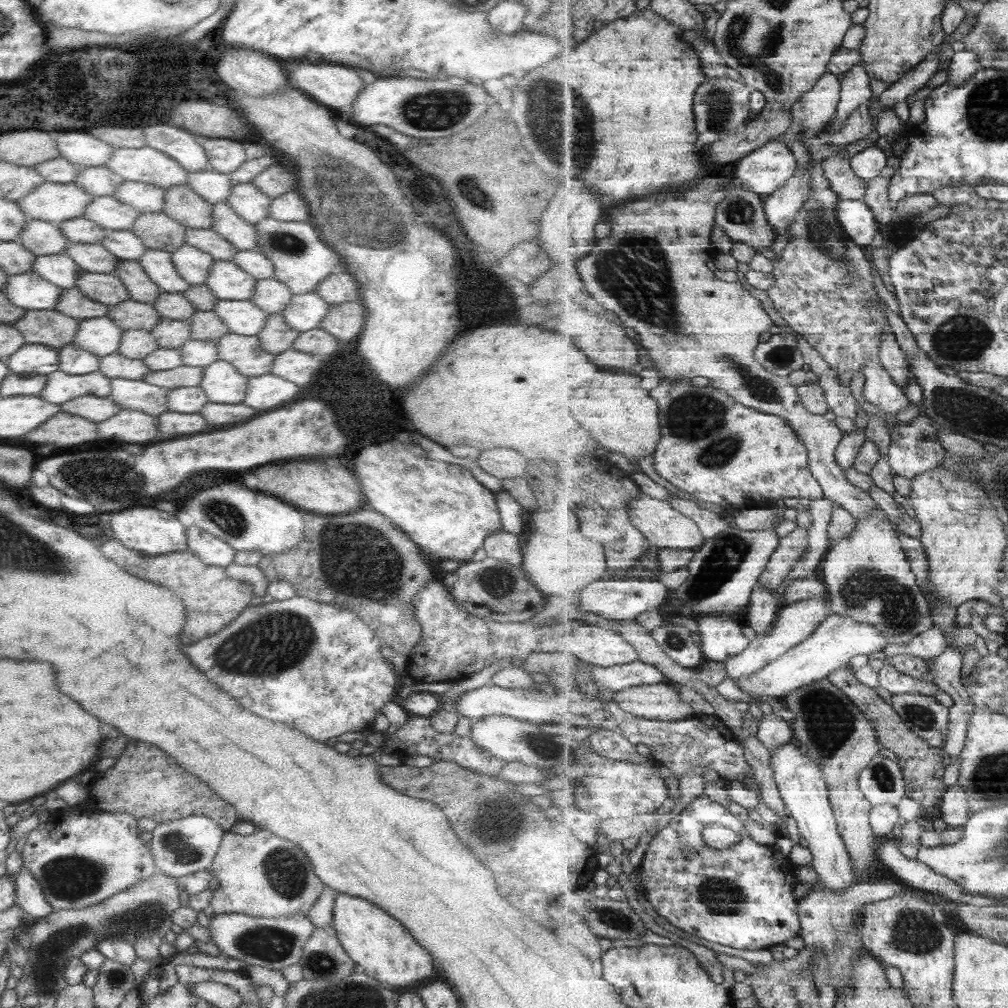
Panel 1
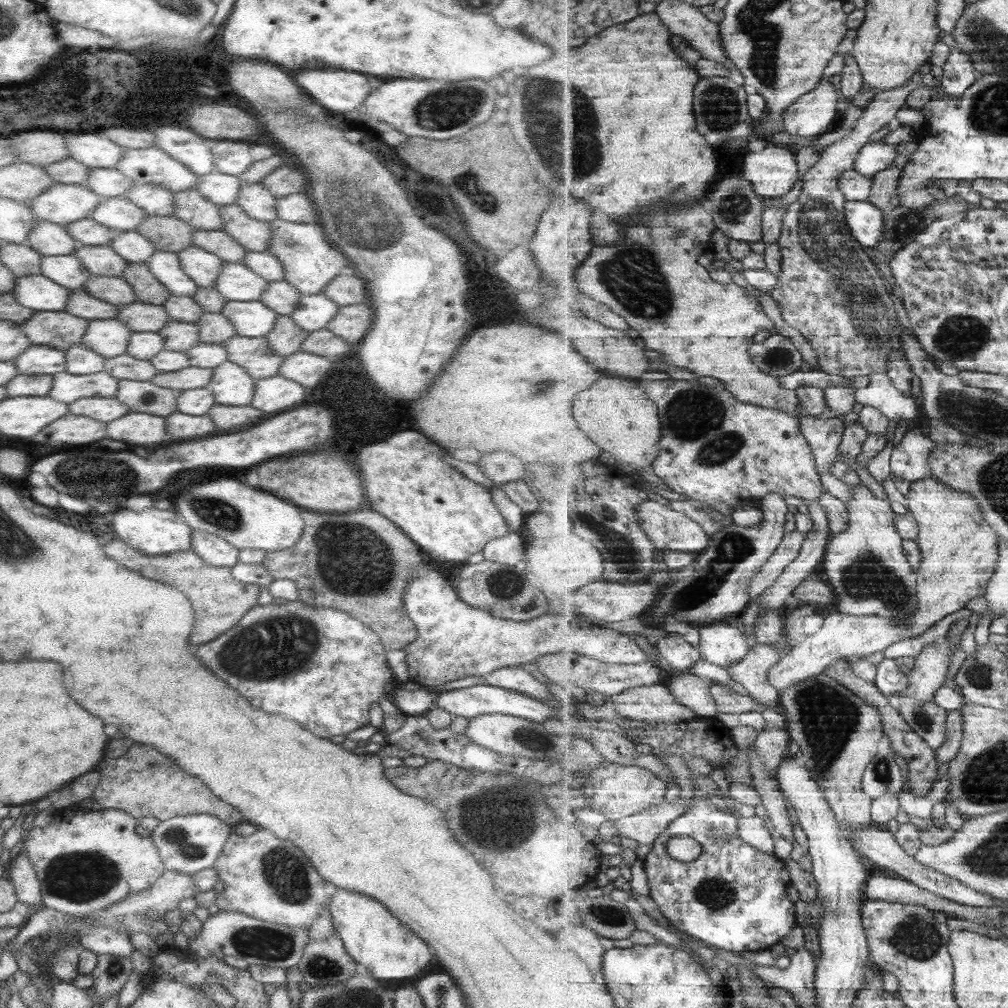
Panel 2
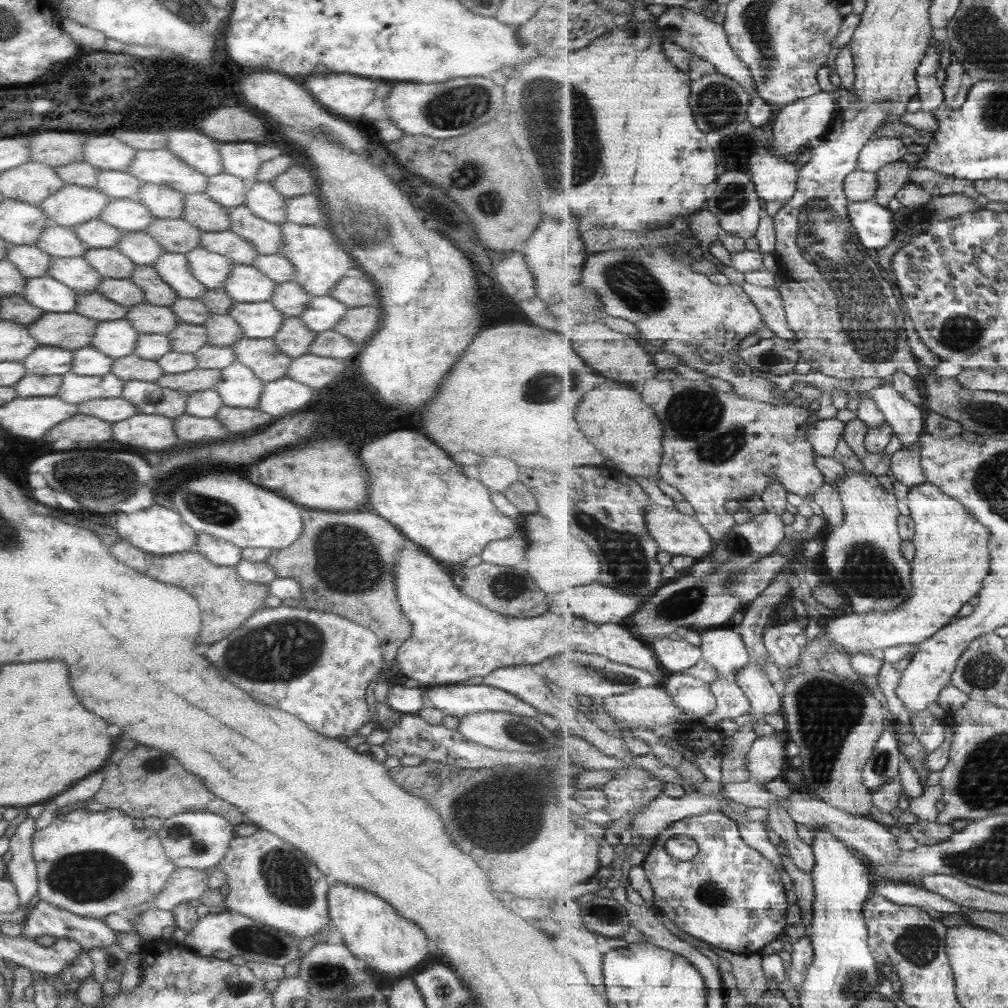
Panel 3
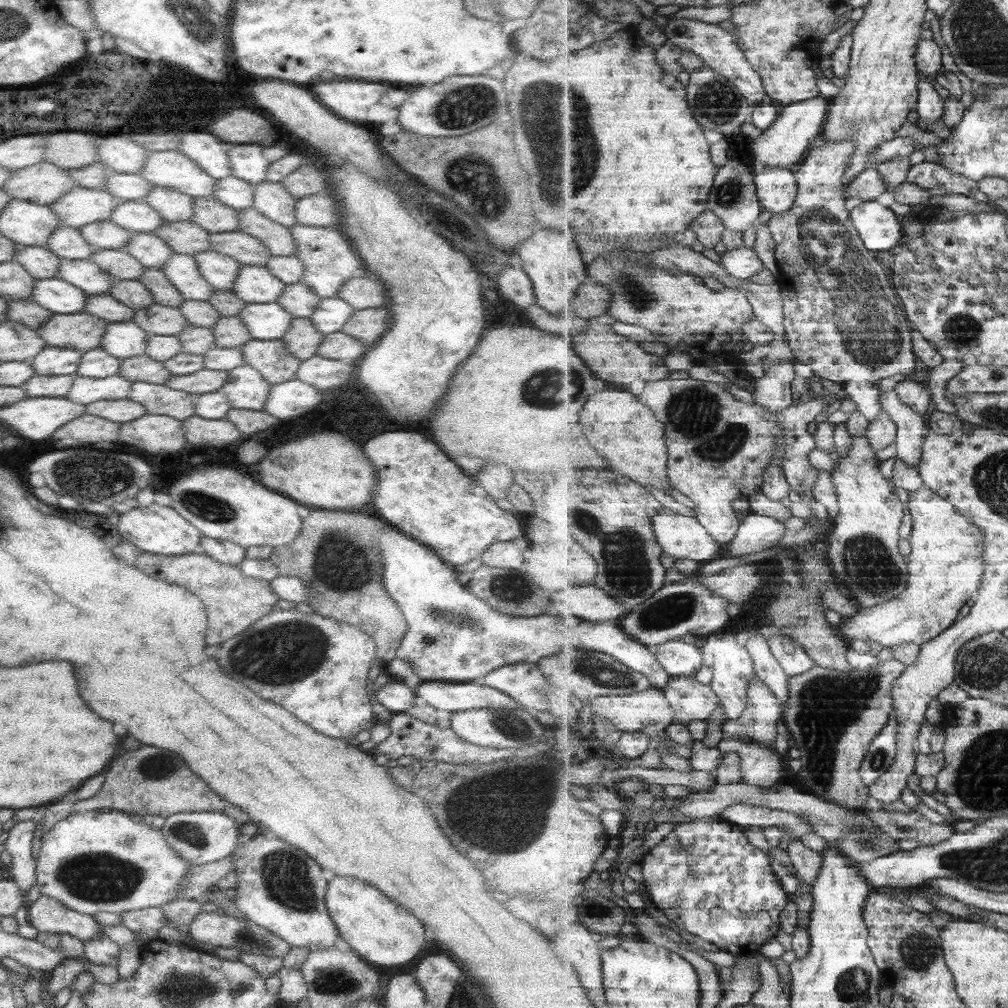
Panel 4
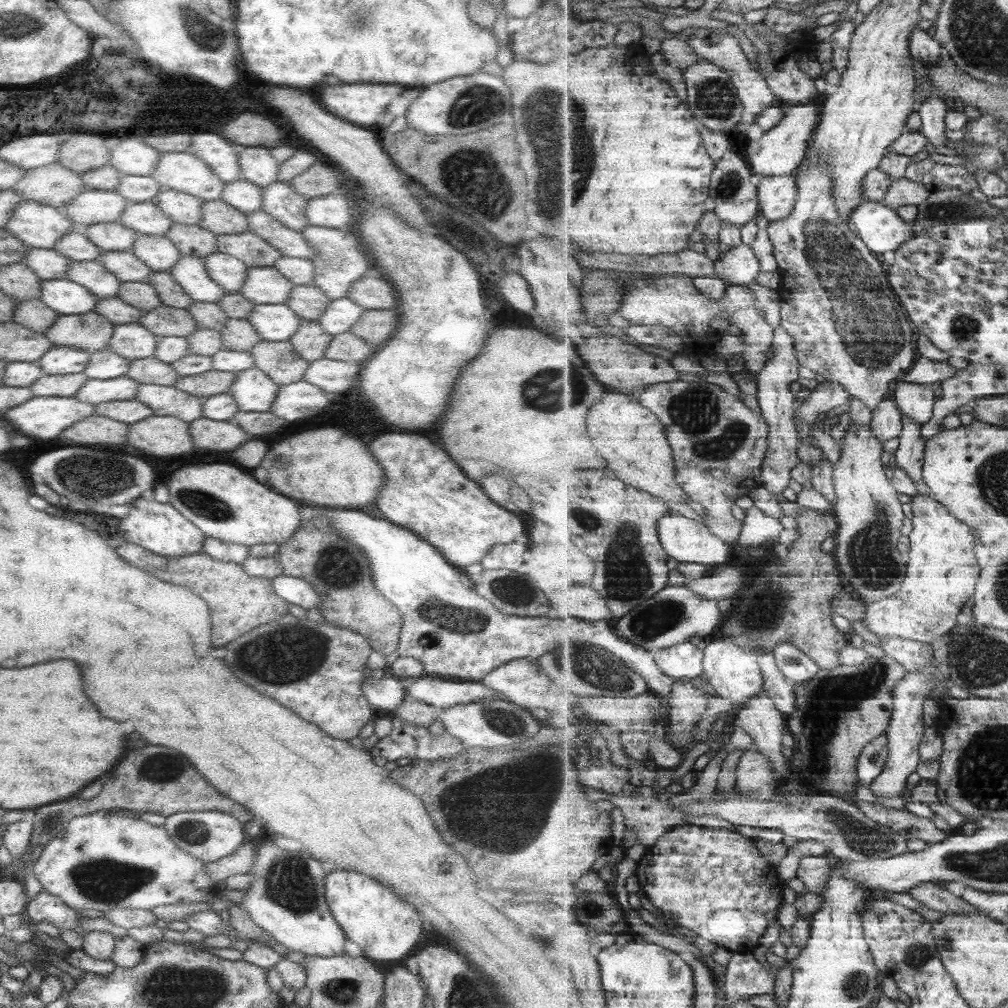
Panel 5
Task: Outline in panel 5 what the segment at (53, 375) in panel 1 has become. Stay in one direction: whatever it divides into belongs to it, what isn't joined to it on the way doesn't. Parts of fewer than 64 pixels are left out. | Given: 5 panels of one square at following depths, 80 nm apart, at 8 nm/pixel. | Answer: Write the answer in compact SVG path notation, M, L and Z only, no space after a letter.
M126 376L107 380L85 379L72 396L85 404L99 404L116 400L131 400L136 393L138 382Z

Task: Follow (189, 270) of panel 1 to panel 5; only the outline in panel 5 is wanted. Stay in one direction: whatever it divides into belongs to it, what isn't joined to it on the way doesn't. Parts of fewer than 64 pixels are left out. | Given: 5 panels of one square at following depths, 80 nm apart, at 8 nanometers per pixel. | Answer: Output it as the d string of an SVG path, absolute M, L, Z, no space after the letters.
M218 251L205 256L202 260L207 276L221 290L229 294L238 293L241 290L241 283L248 269L243 262Z

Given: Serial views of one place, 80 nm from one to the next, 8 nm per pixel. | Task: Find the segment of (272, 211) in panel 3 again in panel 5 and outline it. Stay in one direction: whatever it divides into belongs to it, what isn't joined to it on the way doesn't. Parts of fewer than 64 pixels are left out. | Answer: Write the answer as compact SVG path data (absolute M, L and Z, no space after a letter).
M272 182L262 188L260 209L294 232L307 228L304 206L306 198L299 196L289 183Z

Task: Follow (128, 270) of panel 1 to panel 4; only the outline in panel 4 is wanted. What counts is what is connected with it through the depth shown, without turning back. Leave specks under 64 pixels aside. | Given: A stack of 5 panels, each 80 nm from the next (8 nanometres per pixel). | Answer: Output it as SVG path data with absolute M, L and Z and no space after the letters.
M142 268L136 279L151 293L151 301L155 304L177 309L184 300L177 289L169 284L160 268Z

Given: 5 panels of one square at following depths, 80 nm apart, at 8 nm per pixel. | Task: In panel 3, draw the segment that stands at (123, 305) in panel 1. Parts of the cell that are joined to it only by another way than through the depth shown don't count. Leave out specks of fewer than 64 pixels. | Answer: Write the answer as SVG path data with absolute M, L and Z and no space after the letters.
M146 303L127 308L124 319L131 324L138 334L166 335L179 324L170 308Z

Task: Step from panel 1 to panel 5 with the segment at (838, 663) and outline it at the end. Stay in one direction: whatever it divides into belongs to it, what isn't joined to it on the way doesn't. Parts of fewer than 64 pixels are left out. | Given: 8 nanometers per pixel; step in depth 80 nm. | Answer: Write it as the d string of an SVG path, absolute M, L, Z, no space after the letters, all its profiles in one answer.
M918 494L910 503L913 531L908 535L910 551L906 556L906 579L899 593L869 603L866 618L862 621L879 639L888 636L932 644L935 638L947 635L957 627L957 616L961 608L977 591L982 574L975 550L978 538L974 528L959 520L946 505L935 498Z

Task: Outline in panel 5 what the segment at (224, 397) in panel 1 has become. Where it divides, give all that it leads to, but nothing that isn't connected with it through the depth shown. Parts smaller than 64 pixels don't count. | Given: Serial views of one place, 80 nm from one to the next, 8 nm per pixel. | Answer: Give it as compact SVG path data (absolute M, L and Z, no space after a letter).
M247 368L245 372L235 373L227 393L235 406L243 412L267 412L279 386L273 384L263 372Z

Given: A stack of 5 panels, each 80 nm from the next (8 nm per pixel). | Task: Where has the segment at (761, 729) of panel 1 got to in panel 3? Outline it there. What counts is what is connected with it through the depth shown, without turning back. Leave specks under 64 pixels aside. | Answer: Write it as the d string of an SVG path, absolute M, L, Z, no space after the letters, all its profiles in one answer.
M776 733L753 742L746 759L747 770L751 772L750 782L765 784L782 779L783 772L789 767L786 741L784 733Z

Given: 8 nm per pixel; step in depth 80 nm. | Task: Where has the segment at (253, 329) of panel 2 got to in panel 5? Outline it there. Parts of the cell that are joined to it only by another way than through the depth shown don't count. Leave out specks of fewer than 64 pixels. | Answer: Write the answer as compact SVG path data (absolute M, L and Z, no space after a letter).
M285 303L254 305L246 319L265 342L288 340L301 320Z

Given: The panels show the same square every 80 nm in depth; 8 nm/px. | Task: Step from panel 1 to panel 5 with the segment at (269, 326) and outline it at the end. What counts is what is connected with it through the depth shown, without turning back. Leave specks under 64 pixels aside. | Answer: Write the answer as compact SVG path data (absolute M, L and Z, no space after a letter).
M303 320L298 322L295 332L288 338L292 351L307 363L320 359L327 346L328 336L322 331L317 321Z

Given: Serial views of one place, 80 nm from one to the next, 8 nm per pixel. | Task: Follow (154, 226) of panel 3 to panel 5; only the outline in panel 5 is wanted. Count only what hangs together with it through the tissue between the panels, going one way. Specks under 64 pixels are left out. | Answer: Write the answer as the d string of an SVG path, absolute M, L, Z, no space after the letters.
M173 223L167 228L164 238L169 239L181 256L205 258L217 252L217 236L199 226Z

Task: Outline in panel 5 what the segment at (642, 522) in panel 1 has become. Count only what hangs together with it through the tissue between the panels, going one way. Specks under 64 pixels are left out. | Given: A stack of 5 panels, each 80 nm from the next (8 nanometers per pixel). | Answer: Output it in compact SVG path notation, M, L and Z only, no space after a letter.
M669 514L662 516L658 524L658 535L667 554L680 562L696 562L697 564L709 565L711 568L724 566L736 553L734 545L715 536L711 529L687 516Z

